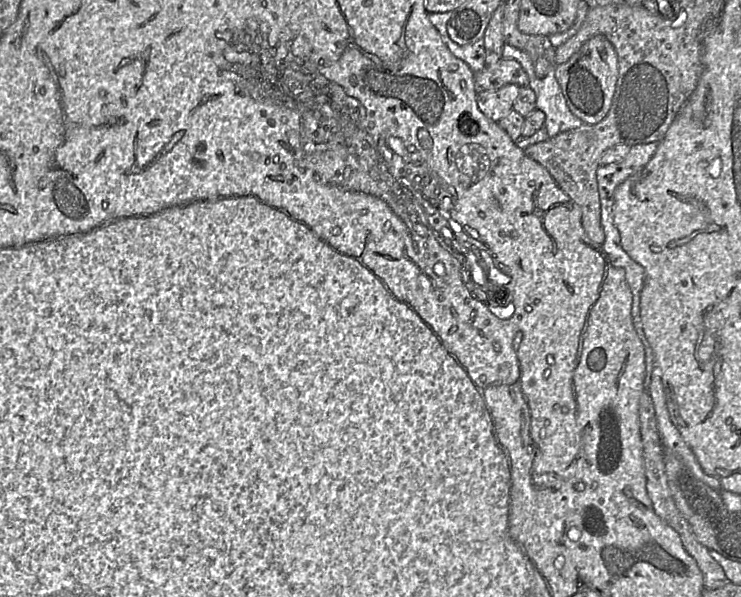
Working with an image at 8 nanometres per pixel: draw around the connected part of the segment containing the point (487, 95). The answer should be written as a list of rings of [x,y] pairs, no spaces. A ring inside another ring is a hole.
[[[508,84],[497,91],[480,92],[477,96],[478,107],[487,118],[498,122],[513,109],[520,89],[516,84]]]

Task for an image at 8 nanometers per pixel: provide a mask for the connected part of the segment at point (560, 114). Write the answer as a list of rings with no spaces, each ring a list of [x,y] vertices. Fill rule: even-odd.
[[[509,44],[503,46],[502,58],[516,60],[527,73],[528,86],[536,94],[536,109],[545,113],[544,128],[549,138],[578,128],[583,124],[570,111],[561,87],[555,78],[555,70],[550,70],[543,79],[539,79],[530,56]]]

